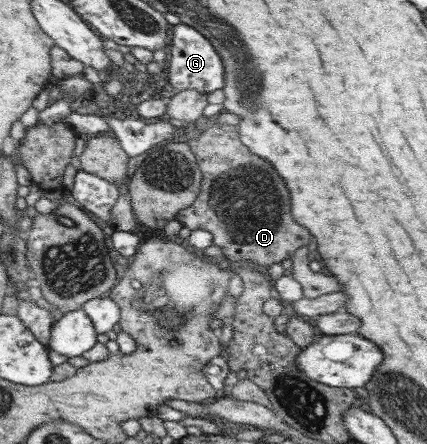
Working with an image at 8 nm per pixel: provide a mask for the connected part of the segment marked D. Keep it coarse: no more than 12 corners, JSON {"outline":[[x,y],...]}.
{"outline":[[238,125],[188,140],[201,195],[180,214],[231,266],[293,257],[308,231]]}

